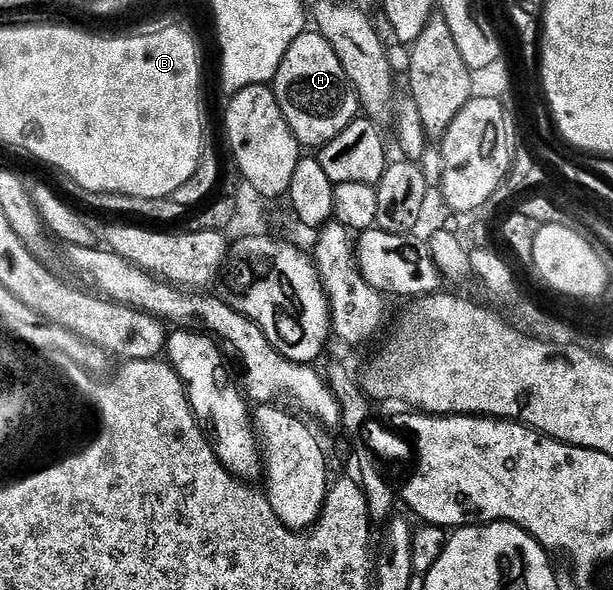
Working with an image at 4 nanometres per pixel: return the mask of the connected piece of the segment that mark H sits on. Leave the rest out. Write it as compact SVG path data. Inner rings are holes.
M306 31L297 36L287 55L283 55L271 88L277 96L277 105L302 147L331 143L343 127L359 116L359 102L353 84L343 71L343 63L339 63L339 55L335 55L331 43L323 39L320 31Z

